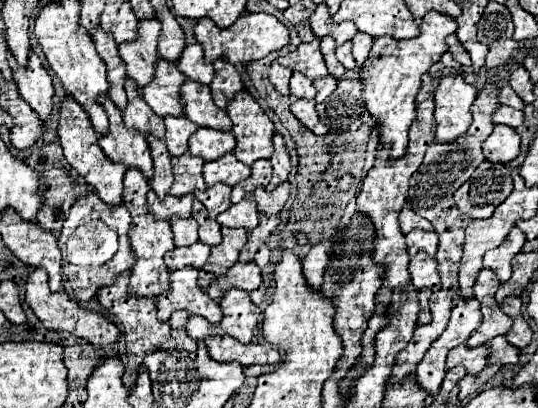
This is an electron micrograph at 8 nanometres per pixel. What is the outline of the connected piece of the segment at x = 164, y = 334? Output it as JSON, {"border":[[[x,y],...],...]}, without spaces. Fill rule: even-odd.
{"border":[[[122,273],[118,275],[118,279],[108,285],[108,287],[102,287],[98,291],[98,301],[106,307],[106,311],[122,325],[122,331],[124,331],[124,337],[126,337],[126,371],[122,375],[122,383],[128,391],[134,389],[134,383],[138,379],[138,369],[144,361],[146,355],[158,351],[158,345],[162,345],[170,335],[170,323],[162,323],[156,319],[156,305],[154,301],[150,299],[142,299],[142,297],[136,297],[136,295],[128,295],[128,279],[130,279],[130,273]]]}

